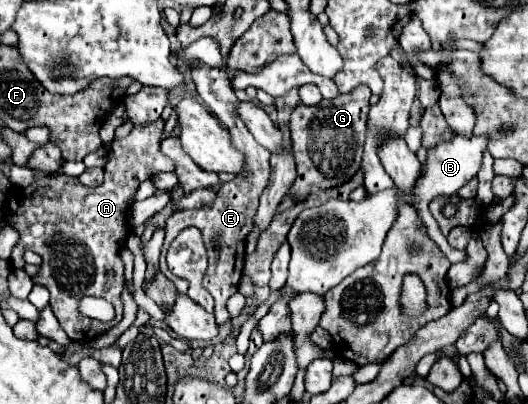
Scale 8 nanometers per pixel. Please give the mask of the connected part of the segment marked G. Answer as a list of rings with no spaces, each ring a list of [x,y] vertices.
[[[357,86],[349,94],[339,94],[331,100],[323,98],[315,106],[301,104],[293,110],[289,130],[297,162],[297,178],[291,186],[289,196],[303,200],[303,196],[309,196],[317,190],[341,186],[343,182],[347,182],[347,178],[353,178],[353,174],[361,168],[363,144],[367,136],[369,96],[371,90],[367,86]]]

